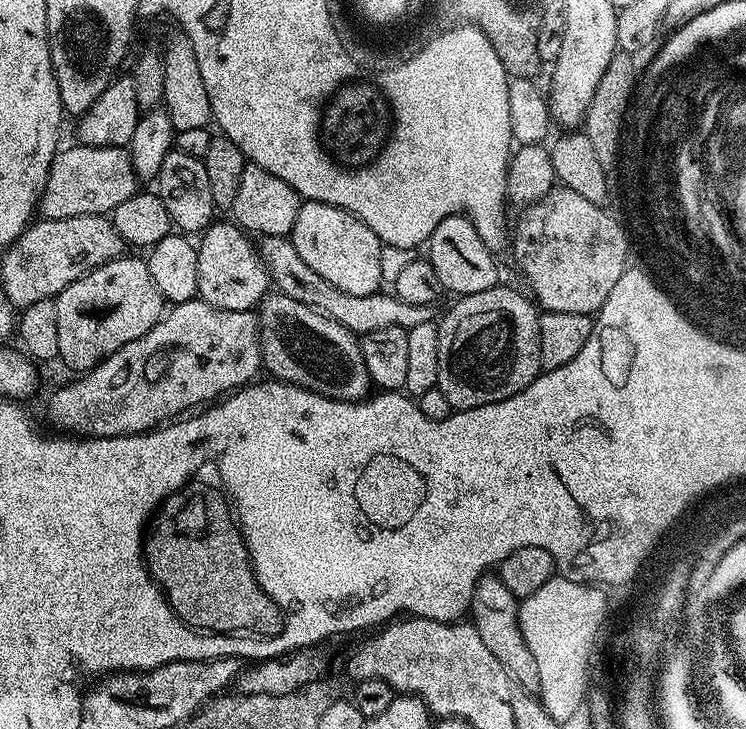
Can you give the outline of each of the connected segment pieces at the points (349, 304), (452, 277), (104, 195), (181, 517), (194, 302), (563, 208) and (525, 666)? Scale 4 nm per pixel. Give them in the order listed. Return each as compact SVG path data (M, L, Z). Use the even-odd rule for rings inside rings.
M261 236L258 240L260 261L266 266L271 283L276 284L283 295L294 298L294 302L302 302L346 326L357 337L369 336L374 330L386 330L387 328L410 329L414 326L422 326L422 322L433 322L433 305L414 306L414 302L402 302L394 294L386 294L381 290L374 294L346 294L346 290L338 290L322 278L322 274L314 274L311 266L306 266L304 259L294 250L291 239L287 236Z
M461 214L442 218L442 222L438 222L438 226L434 226L434 234L428 240L426 251L428 251L426 259L434 266L434 274L438 274L438 282L442 282L445 293L453 292L453 297L459 298L497 287L499 280L496 279L500 276L499 270L496 269L497 257L488 249L486 242L482 242L482 238L478 238L478 230L474 230L474 226L469 222L467 216Z
M79 142L73 148L61 147L52 159L38 212L43 219L61 220L75 216L102 216L122 206L126 198L136 195L138 177L124 148L99 148Z
M185 485L179 491L165 496L164 503L156 509L147 525L142 559L148 565L149 576L168 599L176 617L192 628L213 634L248 632L244 634L275 638L284 631L284 611L260 587L260 579L256 577L252 559L248 556L248 543L244 541L241 527L232 518L234 514L229 501L206 486L194 485Z
M190 298L181 304L173 304L160 317L159 322L149 330L142 338L134 342L126 342L114 354L110 354L105 360L101 360L94 368L87 369L77 380L64 384L48 400L48 420L53 424L55 431L77 438L114 438L115 436L137 436L140 432L153 431L165 422L175 421L183 417L189 410L199 409L233 390L239 390L255 381L262 372L262 353L260 350L260 321L255 311L243 312L242 310L218 310L218 306L210 306L199 298Z
M557 186L537 204L529 204L521 211L524 213L517 224L515 221L514 235L510 240L510 256L516 259L525 282L532 287L531 295L535 303L543 311L592 316L599 312L606 298L610 298L610 290L614 290L618 278L622 278L622 274L629 267L629 233L621 221L620 225L610 213L603 212L604 210L601 205L582 198L582 194L574 194L574 190Z
M485 574L476 583L476 589L472 595L470 623L478 630L478 638L482 638L486 650L490 650L490 654L494 654L494 658L498 658L498 662L502 662L502 670L506 670L506 674L510 674L510 678L514 678L514 682L518 682L518 686L525 692L539 693L538 662L530 654L526 640L522 638L518 598L514 594L510 594L510 590L506 590L506 586L502 586L499 575Z

